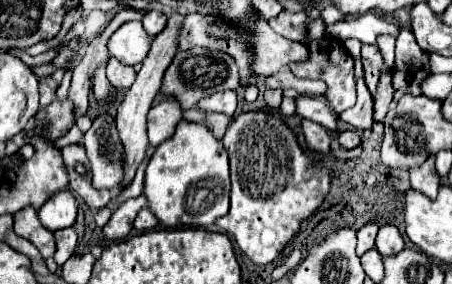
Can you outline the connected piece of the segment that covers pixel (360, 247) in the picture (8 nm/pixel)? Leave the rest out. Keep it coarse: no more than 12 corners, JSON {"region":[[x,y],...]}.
{"region":[[369,223],[357,231],[357,255],[373,249],[377,225]]}

